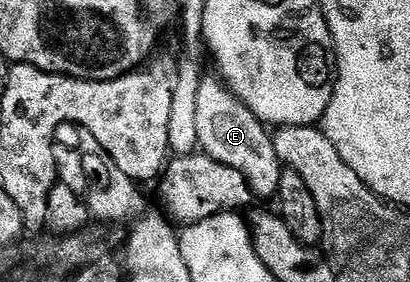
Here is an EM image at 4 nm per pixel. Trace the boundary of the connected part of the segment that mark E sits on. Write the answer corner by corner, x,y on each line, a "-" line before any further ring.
217,76
203,77
199,84
196,97
196,129
200,140
198,141
201,153
220,164
228,164
228,168
236,168
244,180
248,180
251,190
259,199
273,199
280,188
280,176
284,169
282,162
276,156
274,139
271,131
257,118
252,111
244,105
236,95
226,87
225,82

